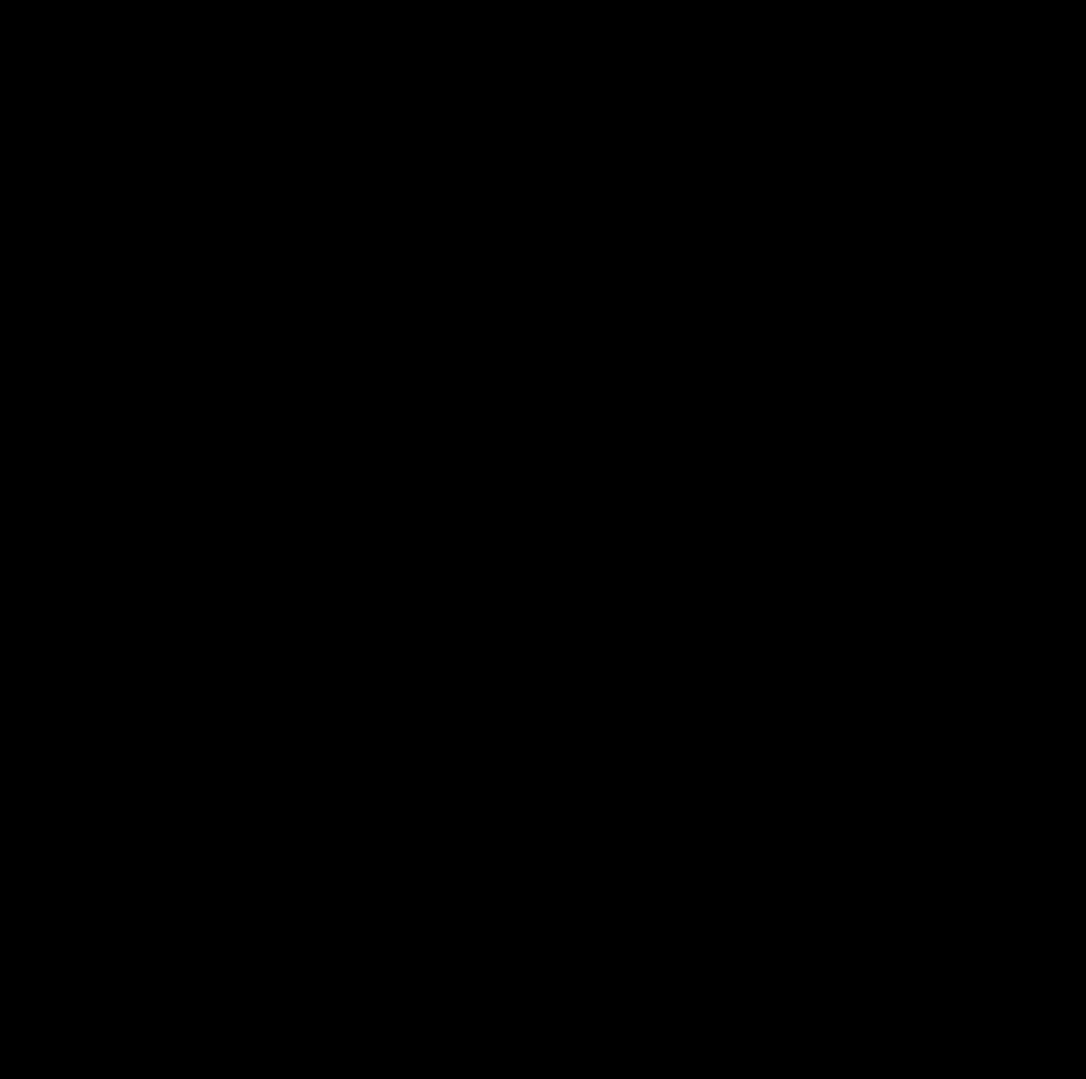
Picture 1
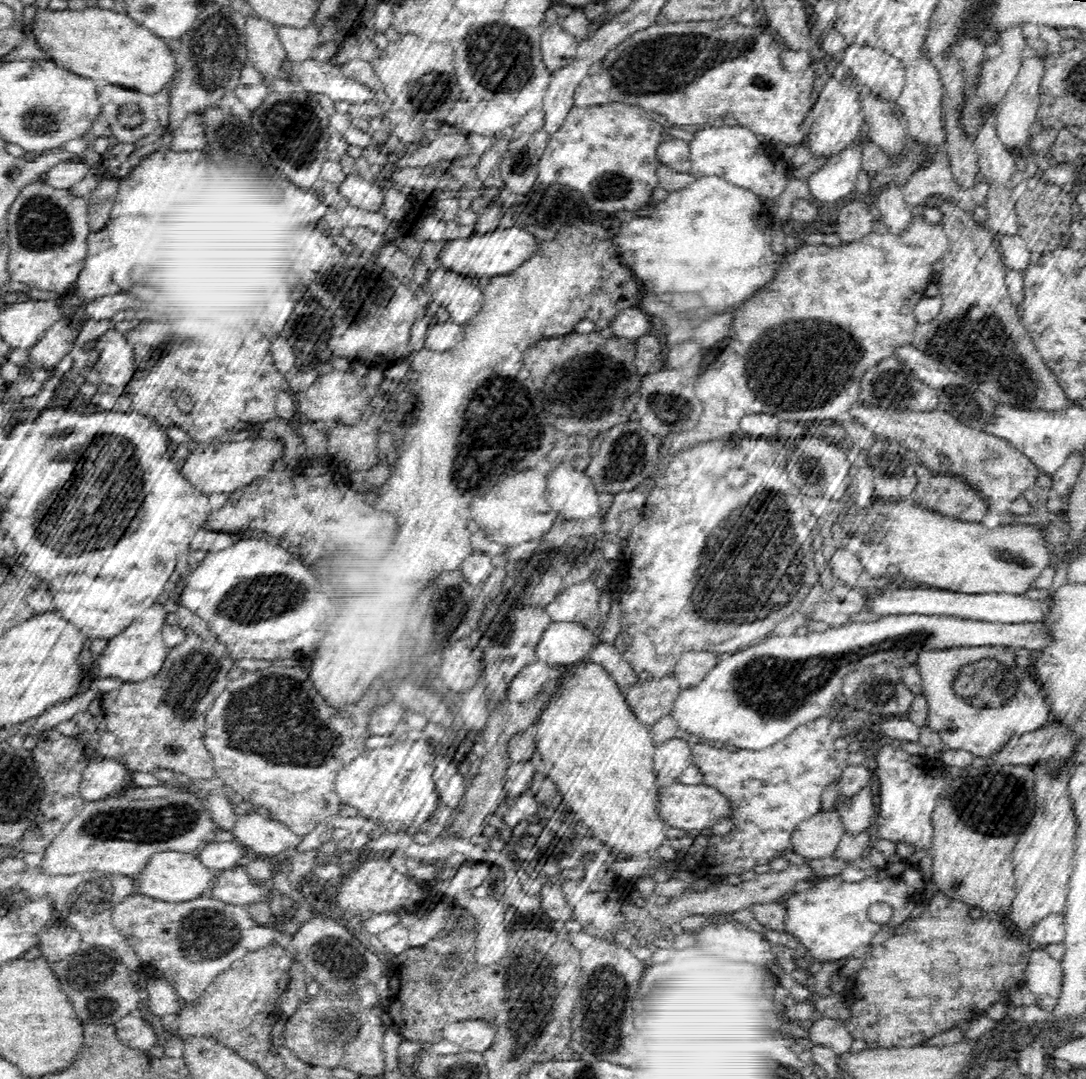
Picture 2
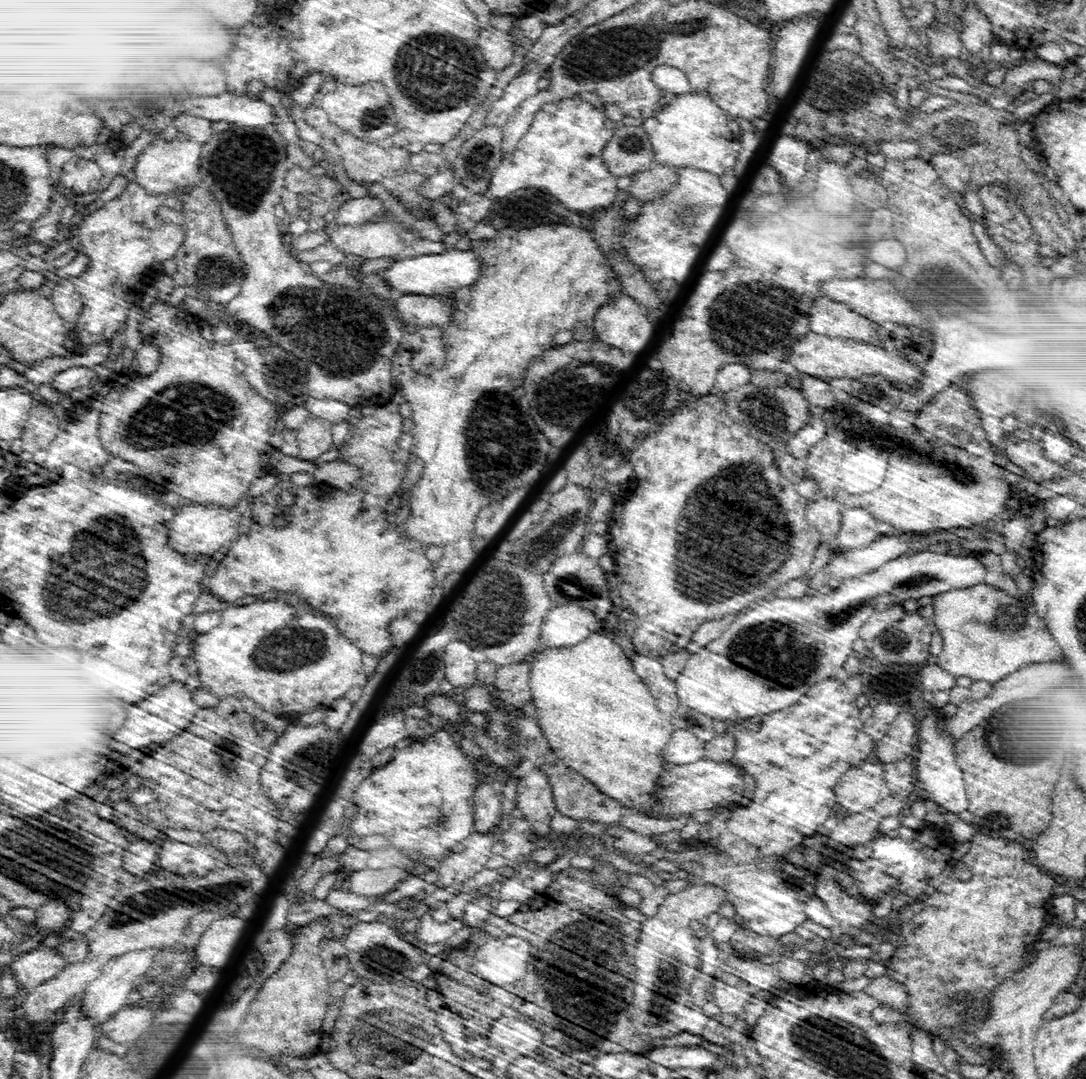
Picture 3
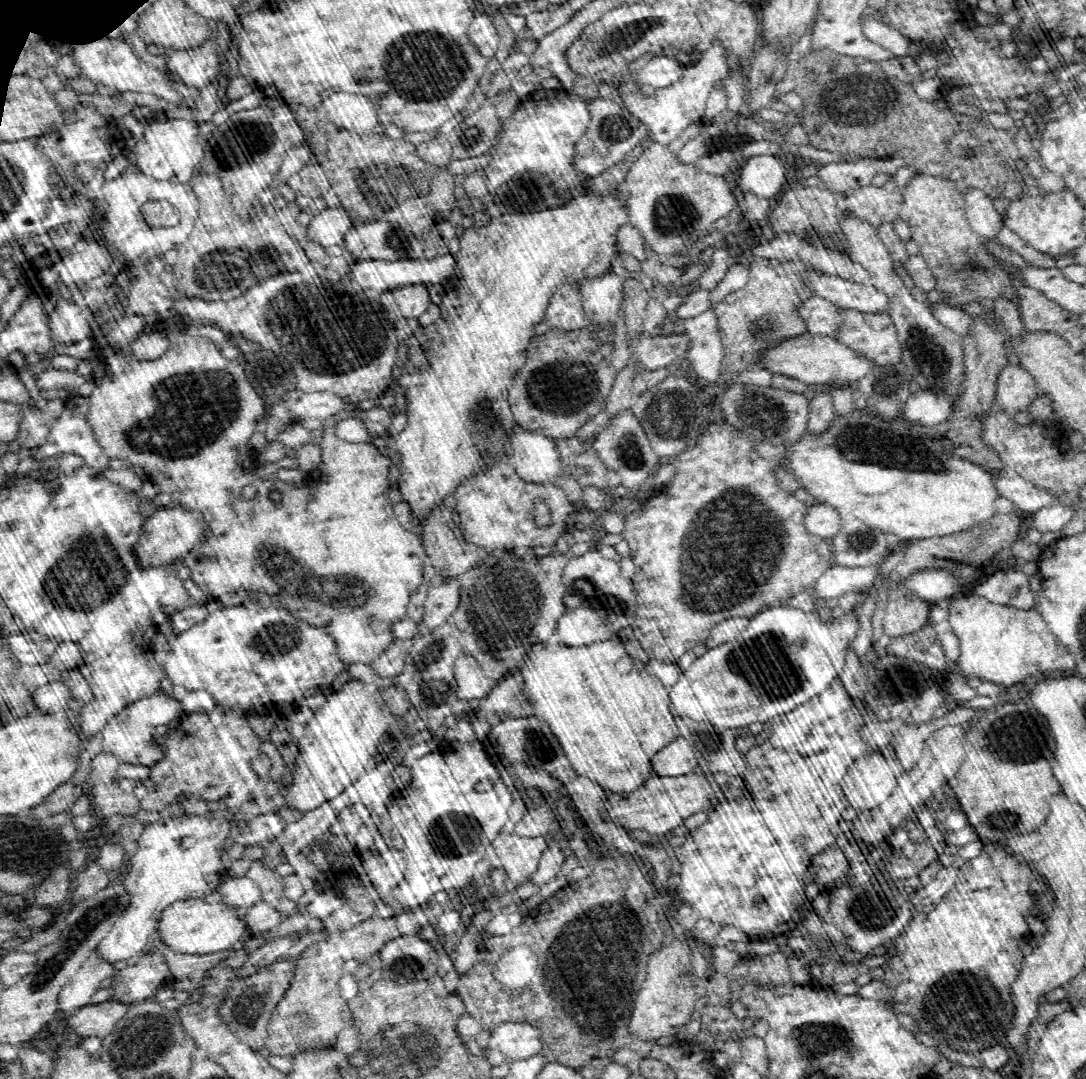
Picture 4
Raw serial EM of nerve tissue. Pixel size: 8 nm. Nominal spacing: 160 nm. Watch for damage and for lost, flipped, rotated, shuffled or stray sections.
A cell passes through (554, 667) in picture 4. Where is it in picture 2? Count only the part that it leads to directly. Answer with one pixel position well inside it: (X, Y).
(591, 745)

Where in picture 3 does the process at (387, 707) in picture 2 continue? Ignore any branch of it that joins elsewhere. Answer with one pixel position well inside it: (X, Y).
(384, 732)

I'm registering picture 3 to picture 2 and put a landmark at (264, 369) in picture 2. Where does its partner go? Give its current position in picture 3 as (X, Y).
(254, 416)

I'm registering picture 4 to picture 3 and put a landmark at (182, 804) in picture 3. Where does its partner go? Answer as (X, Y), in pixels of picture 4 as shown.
(168, 795)

